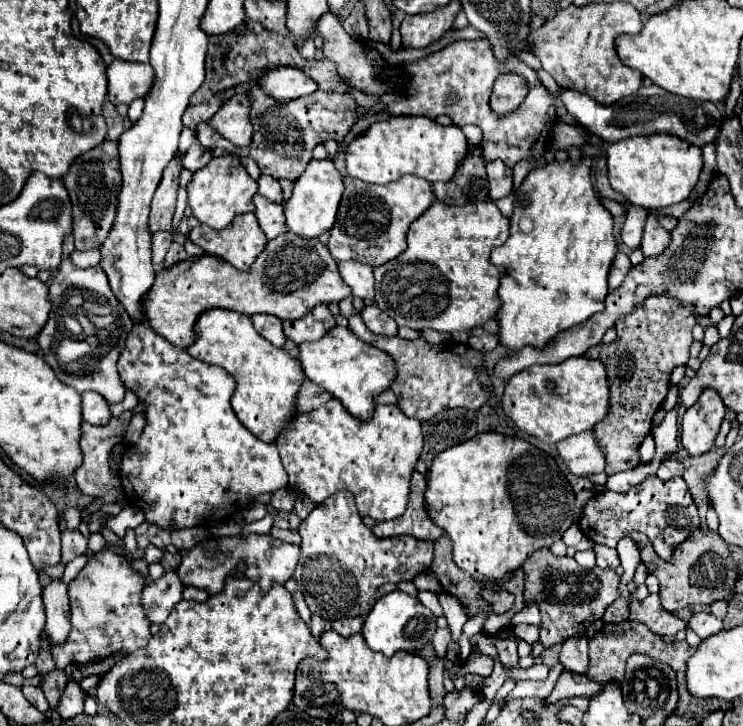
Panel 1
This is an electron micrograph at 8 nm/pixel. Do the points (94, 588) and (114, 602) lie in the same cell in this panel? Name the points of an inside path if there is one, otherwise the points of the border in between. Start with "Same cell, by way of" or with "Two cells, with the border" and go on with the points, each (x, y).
Same cell, by way of (105, 595)

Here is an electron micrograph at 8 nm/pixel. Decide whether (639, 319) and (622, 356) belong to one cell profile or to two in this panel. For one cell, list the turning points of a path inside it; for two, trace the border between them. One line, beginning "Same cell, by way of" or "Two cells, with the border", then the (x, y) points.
Same cell, by way of (644, 326), (640, 332), (621, 347)

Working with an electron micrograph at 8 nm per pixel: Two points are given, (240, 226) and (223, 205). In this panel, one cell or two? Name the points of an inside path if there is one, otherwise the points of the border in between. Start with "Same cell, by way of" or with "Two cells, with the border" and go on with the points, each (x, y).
Two cells, with the border (201, 223), (214, 230), (223, 230), (237, 215), (254, 213)

